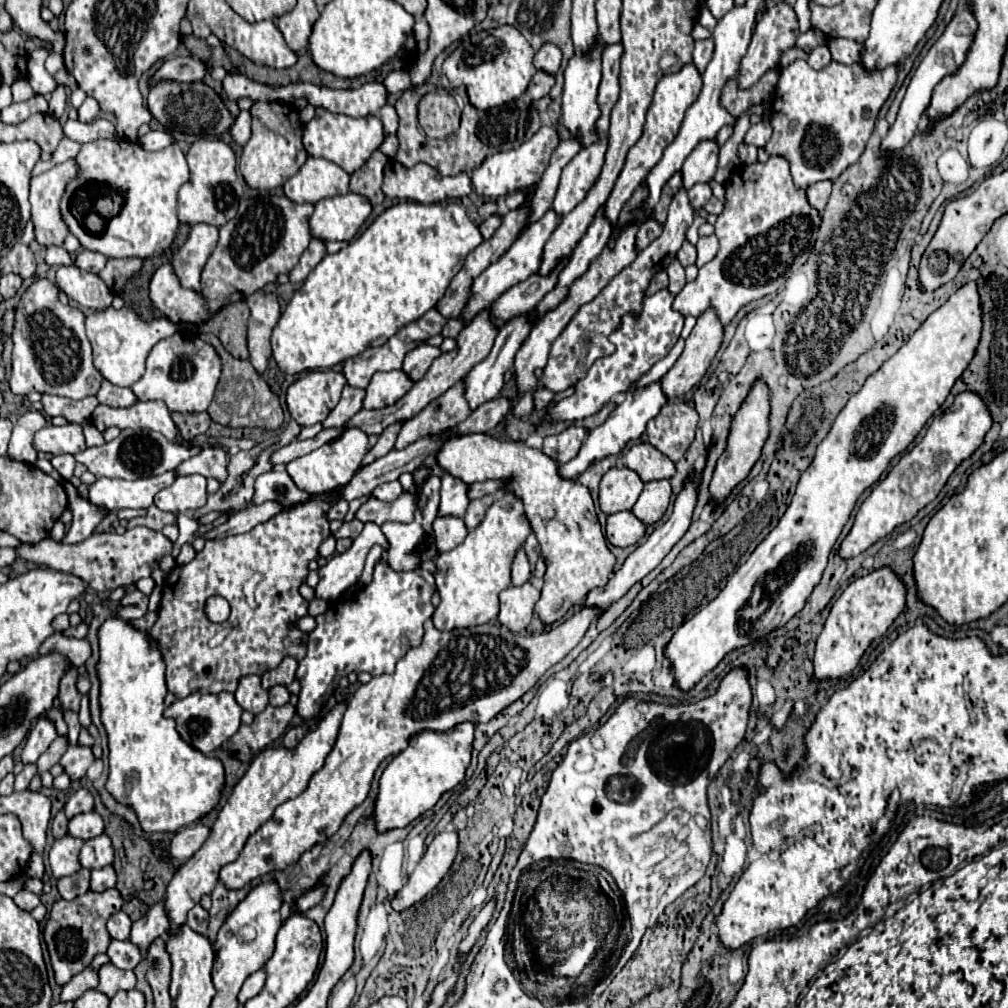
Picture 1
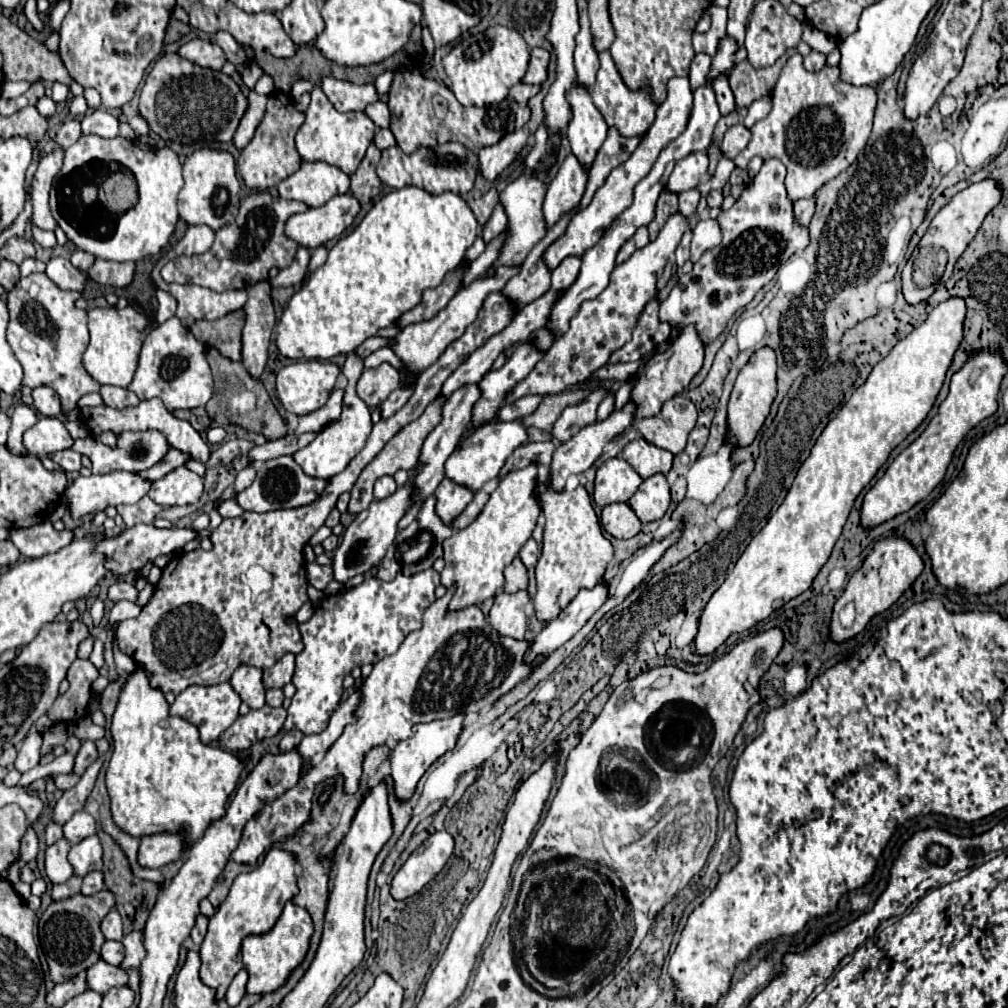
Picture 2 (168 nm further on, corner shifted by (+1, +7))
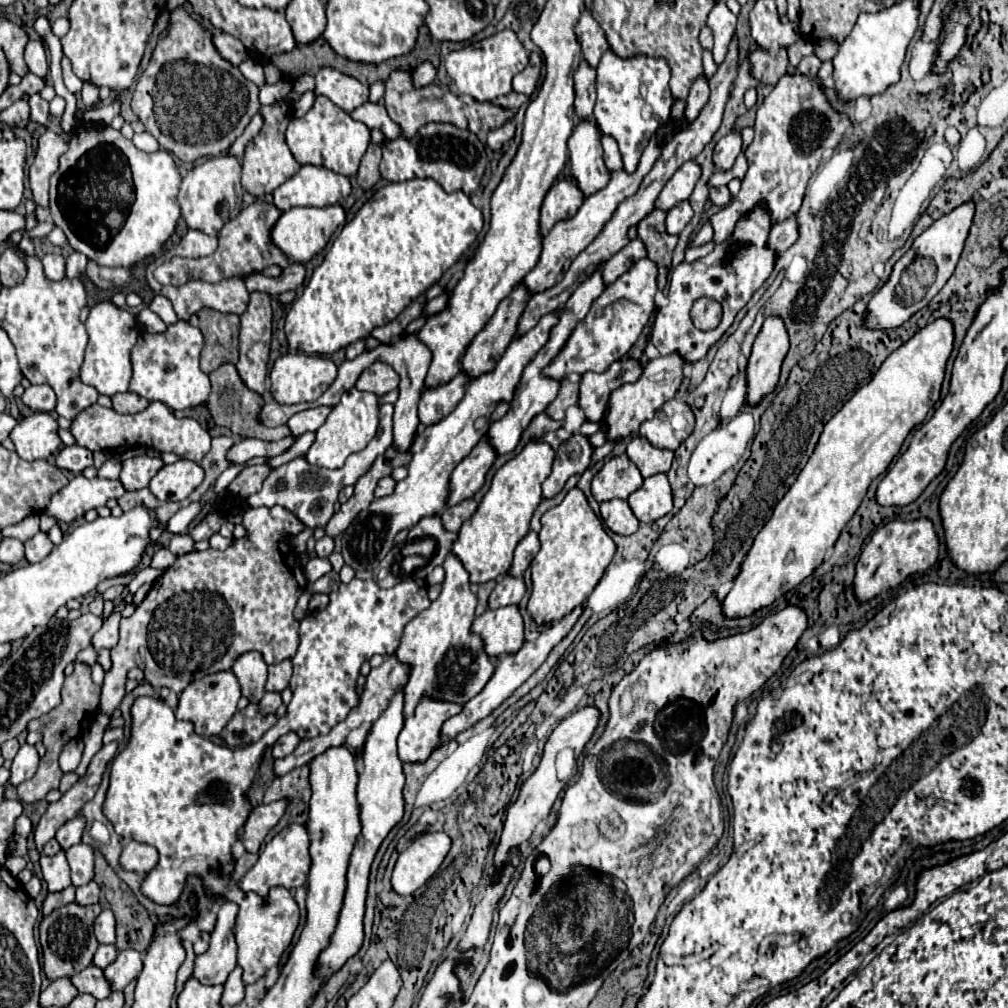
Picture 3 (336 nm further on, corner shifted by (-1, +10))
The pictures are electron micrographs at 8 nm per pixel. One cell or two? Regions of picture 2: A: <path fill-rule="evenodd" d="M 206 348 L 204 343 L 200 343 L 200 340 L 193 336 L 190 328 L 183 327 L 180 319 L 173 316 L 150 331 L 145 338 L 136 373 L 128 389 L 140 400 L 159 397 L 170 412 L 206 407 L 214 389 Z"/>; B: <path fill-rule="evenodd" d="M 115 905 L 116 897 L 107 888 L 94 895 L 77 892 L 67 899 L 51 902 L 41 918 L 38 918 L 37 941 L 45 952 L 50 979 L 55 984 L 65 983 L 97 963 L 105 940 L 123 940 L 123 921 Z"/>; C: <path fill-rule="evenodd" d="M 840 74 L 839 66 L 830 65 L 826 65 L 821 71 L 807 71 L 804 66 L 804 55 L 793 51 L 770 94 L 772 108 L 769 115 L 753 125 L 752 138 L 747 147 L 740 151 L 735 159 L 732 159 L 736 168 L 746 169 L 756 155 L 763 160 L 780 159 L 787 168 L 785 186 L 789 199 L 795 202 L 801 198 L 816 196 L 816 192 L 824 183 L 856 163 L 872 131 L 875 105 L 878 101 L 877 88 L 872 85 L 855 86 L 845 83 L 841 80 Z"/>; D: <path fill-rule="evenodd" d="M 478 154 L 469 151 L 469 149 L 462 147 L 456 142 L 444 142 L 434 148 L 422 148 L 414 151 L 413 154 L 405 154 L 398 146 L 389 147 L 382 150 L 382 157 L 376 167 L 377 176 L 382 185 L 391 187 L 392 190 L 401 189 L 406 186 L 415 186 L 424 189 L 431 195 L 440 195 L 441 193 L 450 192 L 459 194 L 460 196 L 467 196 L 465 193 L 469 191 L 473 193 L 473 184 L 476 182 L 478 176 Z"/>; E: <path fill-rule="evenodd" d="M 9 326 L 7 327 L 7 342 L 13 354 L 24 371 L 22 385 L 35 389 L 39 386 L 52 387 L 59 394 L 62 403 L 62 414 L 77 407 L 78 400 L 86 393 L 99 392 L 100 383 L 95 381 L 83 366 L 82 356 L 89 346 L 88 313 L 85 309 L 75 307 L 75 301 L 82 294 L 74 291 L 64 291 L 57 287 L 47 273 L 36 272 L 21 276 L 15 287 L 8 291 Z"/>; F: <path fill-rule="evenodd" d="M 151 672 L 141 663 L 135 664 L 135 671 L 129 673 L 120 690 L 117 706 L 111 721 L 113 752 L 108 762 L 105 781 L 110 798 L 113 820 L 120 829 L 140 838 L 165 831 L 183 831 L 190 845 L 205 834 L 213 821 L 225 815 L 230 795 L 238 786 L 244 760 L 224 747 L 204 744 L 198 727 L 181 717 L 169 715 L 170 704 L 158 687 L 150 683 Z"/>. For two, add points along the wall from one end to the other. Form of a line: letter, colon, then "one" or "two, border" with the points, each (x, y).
A: one
B: two, border (114, 908), (100, 922), (100, 931), (105, 939)
C: one
D: one
E: one
F: one

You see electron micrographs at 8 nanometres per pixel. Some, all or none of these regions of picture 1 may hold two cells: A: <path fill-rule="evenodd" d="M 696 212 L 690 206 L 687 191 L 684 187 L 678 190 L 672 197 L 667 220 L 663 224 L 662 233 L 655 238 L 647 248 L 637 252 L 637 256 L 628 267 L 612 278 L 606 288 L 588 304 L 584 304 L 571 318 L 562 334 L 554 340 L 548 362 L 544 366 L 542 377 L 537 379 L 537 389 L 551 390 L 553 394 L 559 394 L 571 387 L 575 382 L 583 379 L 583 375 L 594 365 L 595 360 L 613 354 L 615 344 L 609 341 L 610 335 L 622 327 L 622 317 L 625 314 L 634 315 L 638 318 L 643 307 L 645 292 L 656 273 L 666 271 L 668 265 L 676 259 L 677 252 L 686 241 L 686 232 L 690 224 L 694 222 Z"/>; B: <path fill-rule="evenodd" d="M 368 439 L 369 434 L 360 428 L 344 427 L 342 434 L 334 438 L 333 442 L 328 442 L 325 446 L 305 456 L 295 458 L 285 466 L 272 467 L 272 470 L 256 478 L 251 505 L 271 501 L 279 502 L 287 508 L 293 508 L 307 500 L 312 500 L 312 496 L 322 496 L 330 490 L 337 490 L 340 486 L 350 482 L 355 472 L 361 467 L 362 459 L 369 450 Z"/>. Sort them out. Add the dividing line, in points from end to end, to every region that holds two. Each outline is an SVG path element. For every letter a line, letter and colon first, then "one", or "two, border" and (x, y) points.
A: one
B: two, border (285, 466), (286, 472), (294, 483), (312, 495)

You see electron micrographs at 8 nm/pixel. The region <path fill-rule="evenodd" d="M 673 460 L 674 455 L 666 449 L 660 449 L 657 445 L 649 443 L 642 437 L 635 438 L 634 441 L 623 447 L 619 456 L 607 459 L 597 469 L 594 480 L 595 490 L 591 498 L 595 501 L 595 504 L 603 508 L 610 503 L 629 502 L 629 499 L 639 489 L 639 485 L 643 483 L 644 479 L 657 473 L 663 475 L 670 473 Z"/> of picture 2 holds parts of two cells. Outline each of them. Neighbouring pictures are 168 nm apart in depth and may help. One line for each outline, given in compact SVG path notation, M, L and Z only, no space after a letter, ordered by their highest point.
M642 437L627 443L619 456L627 461L643 480L657 473L663 475L670 473L674 460L672 453L660 449Z
M620 456L601 464L594 481L595 490L591 498L603 508L610 503L629 502L643 483L639 473Z

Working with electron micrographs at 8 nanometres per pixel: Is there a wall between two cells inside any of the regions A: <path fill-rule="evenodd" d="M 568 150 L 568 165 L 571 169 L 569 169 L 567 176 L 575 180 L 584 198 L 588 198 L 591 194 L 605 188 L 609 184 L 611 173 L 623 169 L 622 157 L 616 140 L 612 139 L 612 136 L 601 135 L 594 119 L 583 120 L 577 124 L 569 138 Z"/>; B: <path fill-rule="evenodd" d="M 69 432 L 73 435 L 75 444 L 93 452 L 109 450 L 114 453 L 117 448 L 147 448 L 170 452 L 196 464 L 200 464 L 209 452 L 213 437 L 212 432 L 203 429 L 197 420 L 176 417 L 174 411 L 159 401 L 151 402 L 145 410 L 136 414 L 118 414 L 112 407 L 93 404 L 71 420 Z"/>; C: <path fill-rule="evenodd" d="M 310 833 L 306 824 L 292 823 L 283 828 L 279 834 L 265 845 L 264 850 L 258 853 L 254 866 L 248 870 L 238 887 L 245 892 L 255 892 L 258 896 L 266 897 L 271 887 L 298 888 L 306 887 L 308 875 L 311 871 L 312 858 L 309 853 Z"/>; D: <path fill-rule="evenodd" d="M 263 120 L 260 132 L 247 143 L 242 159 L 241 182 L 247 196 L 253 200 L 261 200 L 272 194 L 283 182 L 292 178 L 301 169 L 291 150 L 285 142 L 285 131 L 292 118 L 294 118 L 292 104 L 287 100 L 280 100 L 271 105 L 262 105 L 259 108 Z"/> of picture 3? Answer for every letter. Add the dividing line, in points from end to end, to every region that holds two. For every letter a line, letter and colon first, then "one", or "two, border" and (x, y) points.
A: two, border (602, 135), (600, 138), (602, 157), (606, 167), (612, 172)
B: one
C: one
D: one

